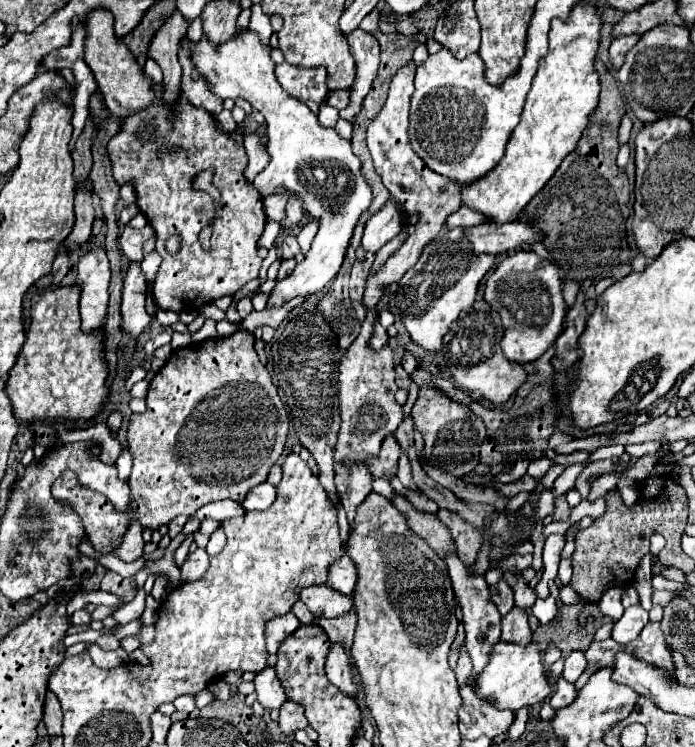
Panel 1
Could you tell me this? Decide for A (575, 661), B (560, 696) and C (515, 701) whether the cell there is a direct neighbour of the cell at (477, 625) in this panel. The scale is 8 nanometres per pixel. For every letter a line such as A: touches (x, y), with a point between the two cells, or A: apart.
A: apart
B: apart
C: touches (486, 660)

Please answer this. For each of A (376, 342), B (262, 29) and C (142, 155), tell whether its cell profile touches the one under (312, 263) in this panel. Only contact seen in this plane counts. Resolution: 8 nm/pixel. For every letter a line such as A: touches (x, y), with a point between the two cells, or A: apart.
A: apart
B: touches (258, 37)
C: touches (257, 190)

